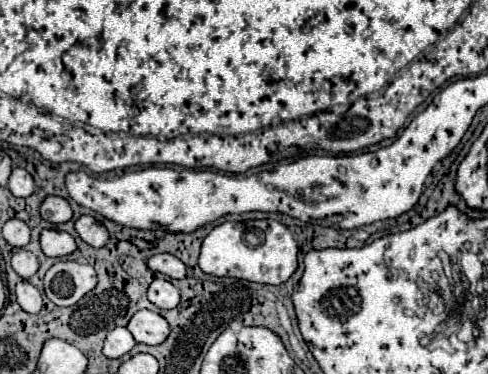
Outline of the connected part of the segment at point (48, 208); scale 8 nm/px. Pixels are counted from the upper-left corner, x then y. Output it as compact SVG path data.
M47 197L43 203L41 203L41 217L53 225L59 225L59 223L67 223L71 219L71 207L65 199L61 197Z

